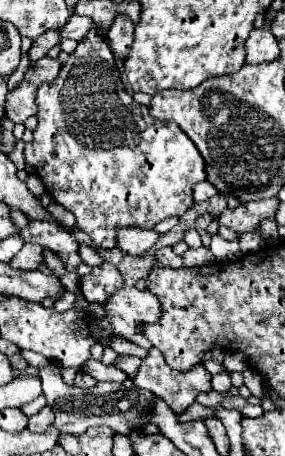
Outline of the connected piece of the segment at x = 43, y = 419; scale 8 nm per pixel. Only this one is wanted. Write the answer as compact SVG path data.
M46 405L28 421L28 429L34 433L42 433L48 425L52 425L52 409Z

